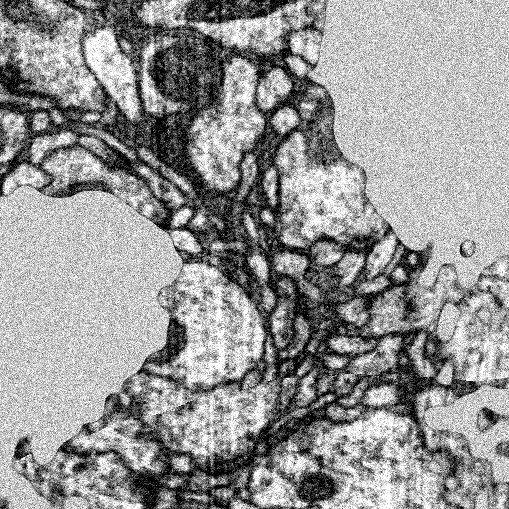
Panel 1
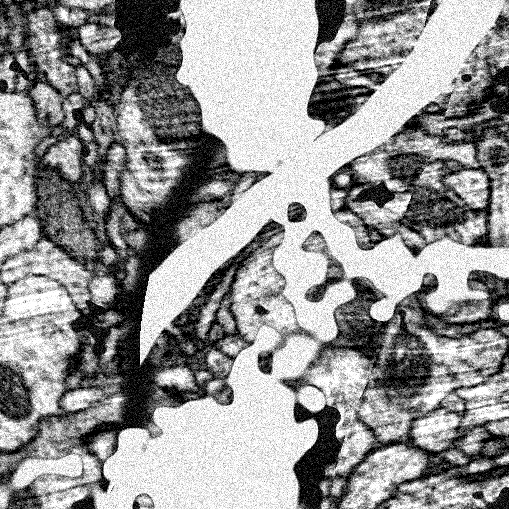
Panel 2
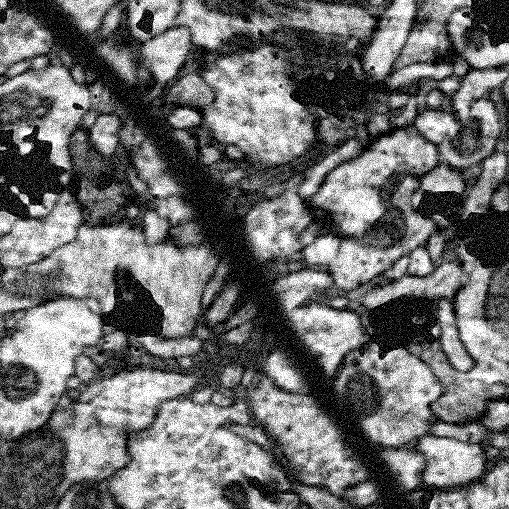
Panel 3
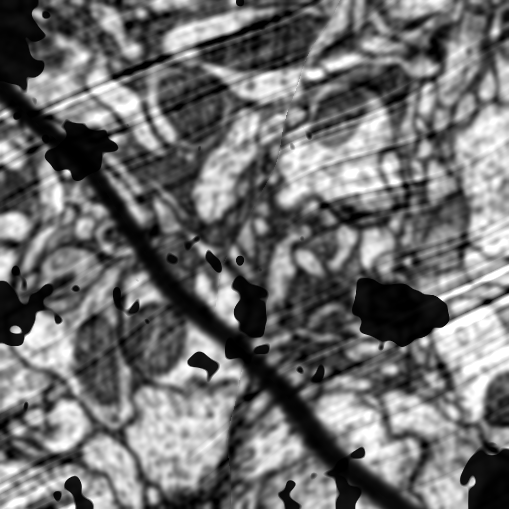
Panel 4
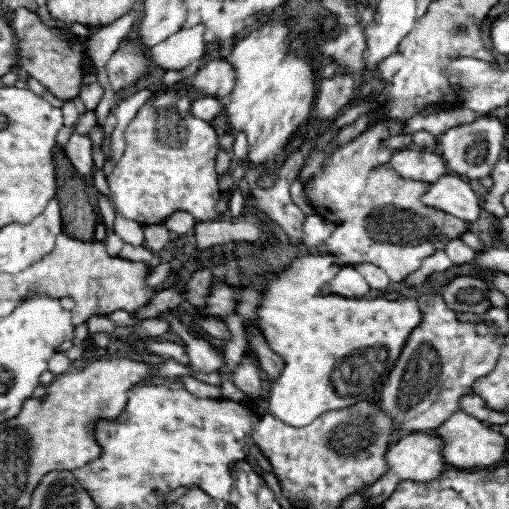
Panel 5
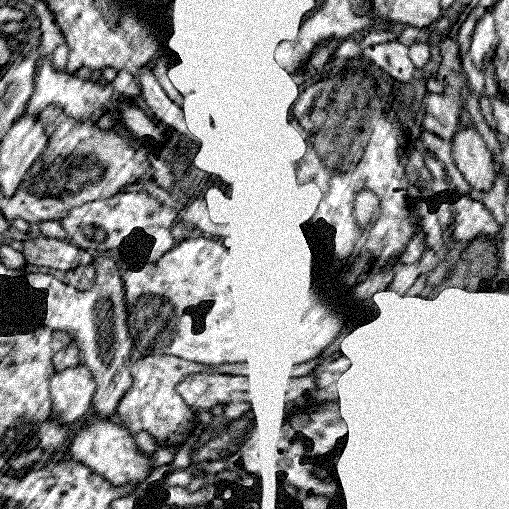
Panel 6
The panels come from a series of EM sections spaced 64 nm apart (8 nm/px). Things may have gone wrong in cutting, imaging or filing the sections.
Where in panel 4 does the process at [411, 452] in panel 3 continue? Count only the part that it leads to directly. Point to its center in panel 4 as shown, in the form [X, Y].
[106, 453]

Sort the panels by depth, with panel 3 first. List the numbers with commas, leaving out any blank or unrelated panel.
3, 5, 1, 4, 2, 6

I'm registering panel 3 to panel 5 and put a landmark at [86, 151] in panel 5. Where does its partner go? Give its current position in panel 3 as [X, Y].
[109, 135]

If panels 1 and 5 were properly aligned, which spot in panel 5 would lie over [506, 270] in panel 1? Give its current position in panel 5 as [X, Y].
[14, 257]

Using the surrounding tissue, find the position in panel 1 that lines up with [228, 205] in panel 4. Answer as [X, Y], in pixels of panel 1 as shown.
[237, 181]

